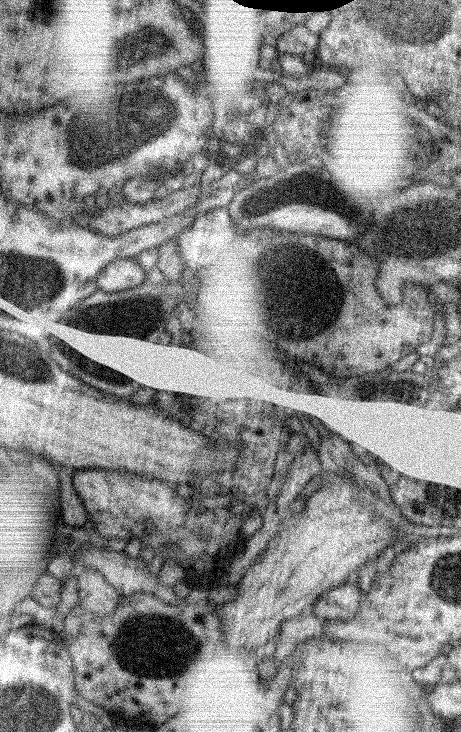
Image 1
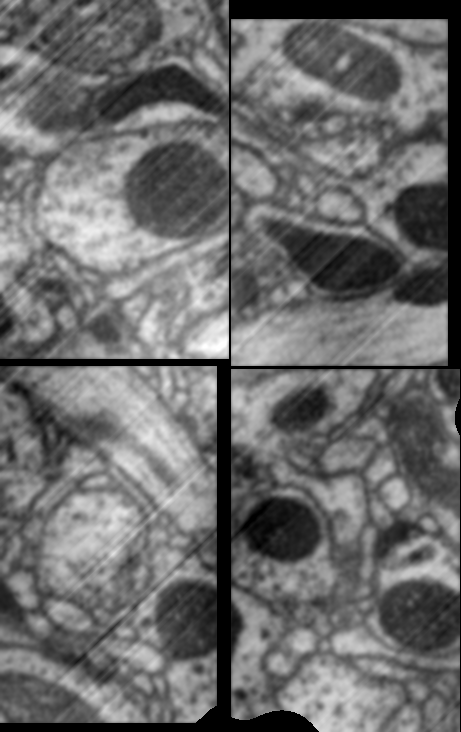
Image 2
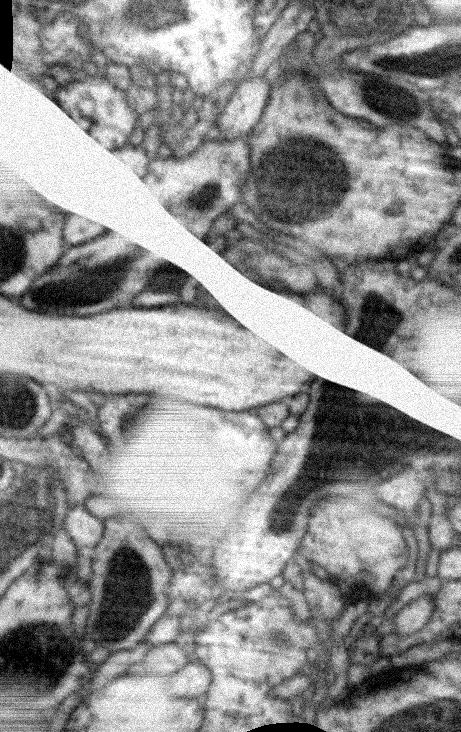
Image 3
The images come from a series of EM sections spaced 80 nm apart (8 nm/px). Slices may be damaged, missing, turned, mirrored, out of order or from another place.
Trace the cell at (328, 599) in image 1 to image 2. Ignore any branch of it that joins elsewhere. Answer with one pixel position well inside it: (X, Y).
(79, 462)

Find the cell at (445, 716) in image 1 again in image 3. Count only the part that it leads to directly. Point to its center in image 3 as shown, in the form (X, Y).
(456, 562)

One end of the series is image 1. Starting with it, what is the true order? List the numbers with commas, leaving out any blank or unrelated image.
1, 2, 3

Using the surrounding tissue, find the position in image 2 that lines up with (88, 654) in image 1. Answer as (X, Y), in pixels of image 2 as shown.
(352, 548)

